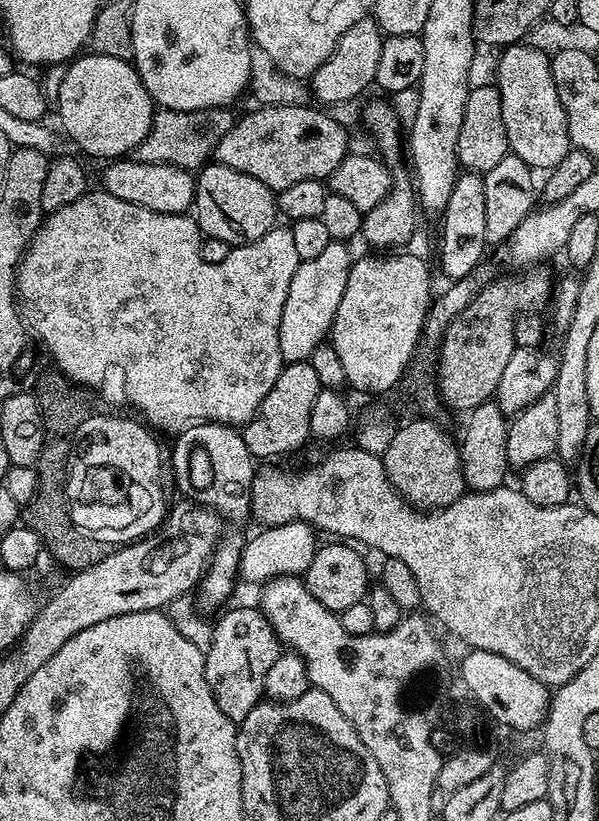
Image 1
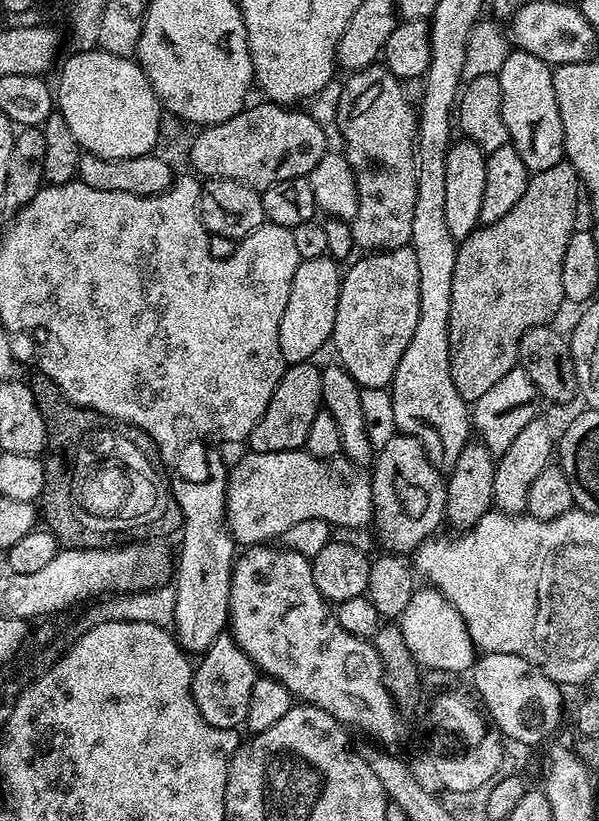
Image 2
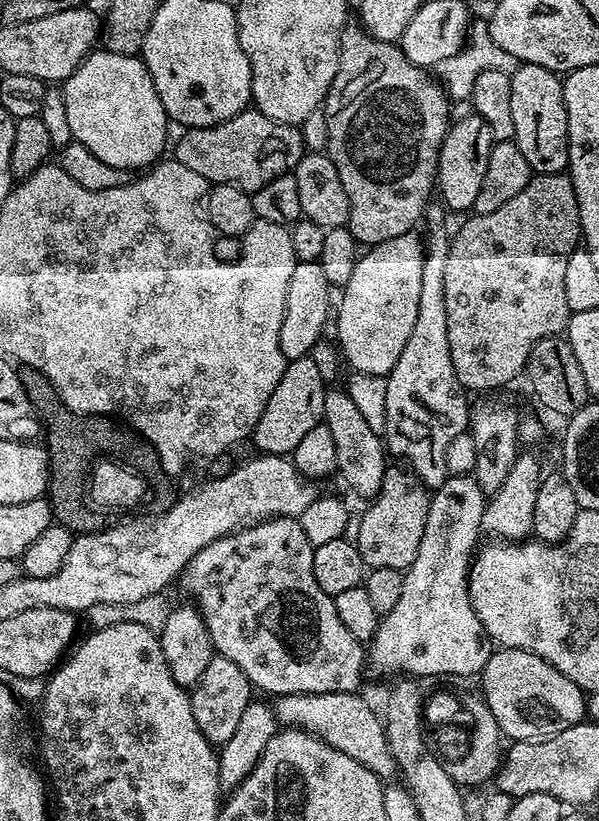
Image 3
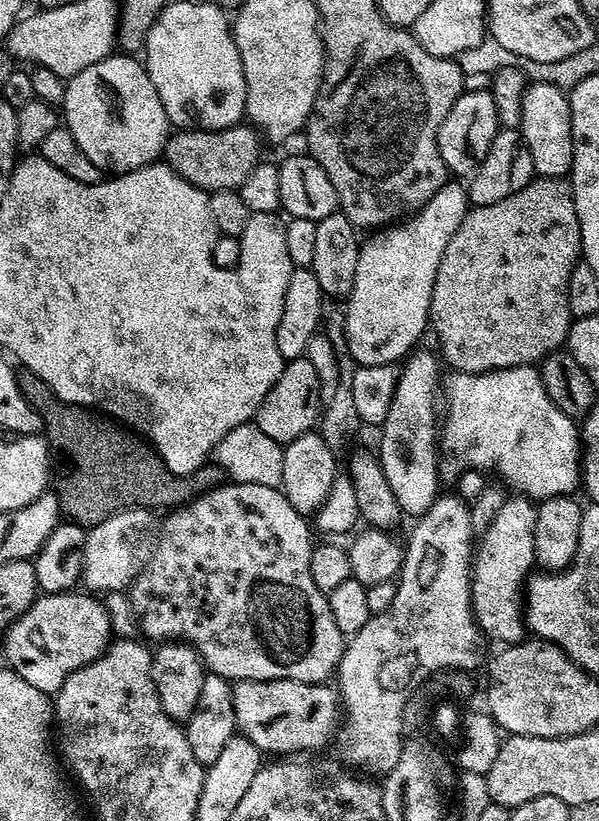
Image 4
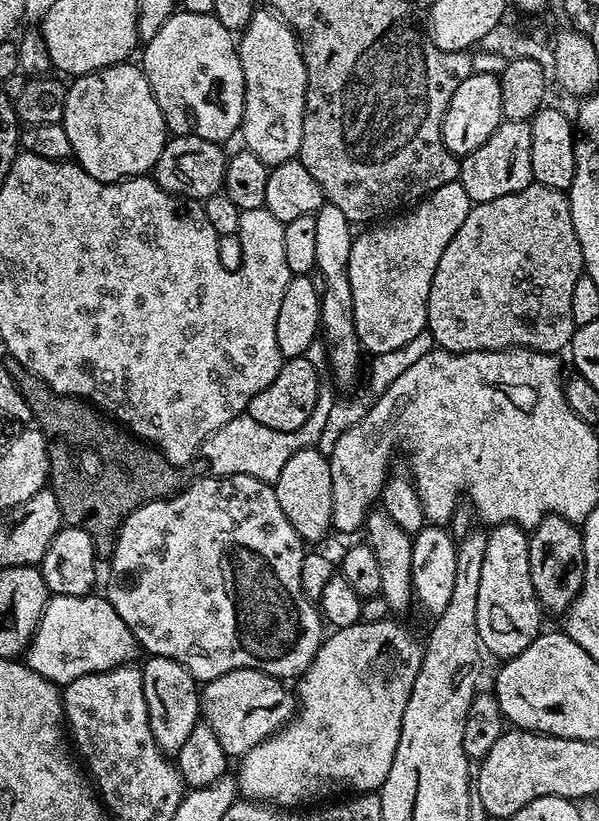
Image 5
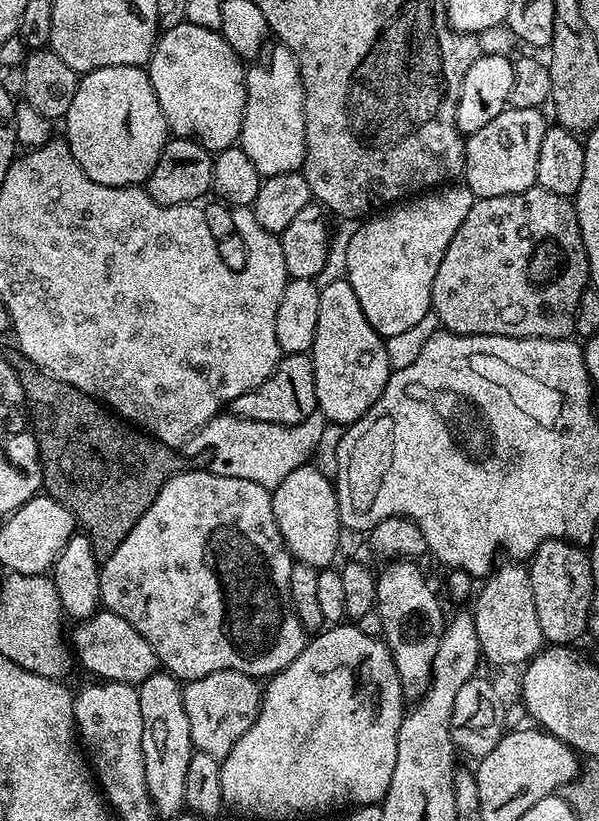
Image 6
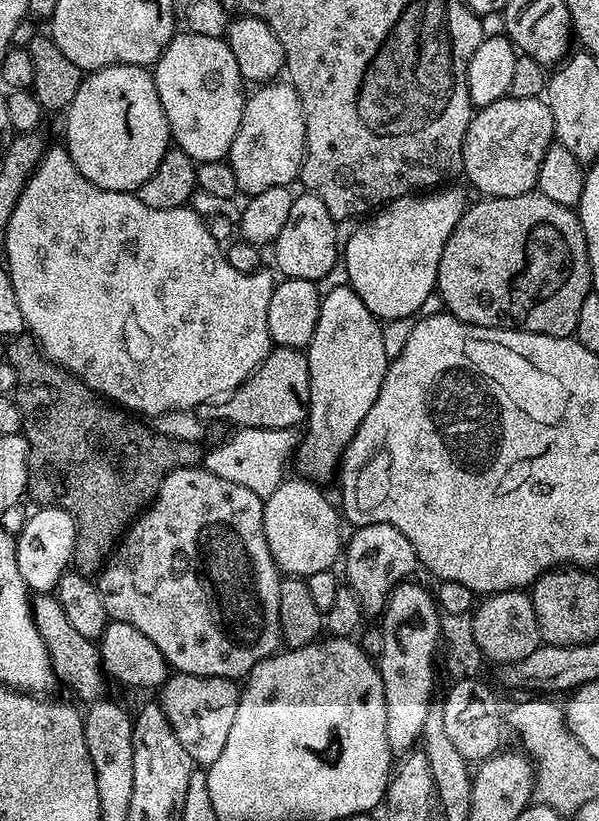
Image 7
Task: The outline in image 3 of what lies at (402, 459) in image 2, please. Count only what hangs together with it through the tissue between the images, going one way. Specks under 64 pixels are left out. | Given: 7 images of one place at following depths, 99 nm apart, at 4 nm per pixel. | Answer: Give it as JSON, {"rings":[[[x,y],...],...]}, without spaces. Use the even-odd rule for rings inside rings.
{"rings":[[[390,466],[382,478],[382,490],[371,497],[368,509],[360,516],[354,543],[362,554],[365,569],[385,568],[404,572],[418,555],[418,542],[426,530],[426,514],[430,503],[429,489],[404,466]],[[400,467],[400,468],[396,468]]]}

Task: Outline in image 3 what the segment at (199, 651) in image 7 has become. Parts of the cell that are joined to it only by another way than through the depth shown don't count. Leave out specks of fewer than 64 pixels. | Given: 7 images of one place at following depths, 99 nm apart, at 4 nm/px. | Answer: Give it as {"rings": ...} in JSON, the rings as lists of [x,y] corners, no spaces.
{"rings":[[[275,516],[272,520],[262,520],[258,524],[249,524],[239,528],[237,532],[232,532],[228,536],[210,542],[210,546],[198,550],[198,554],[194,554],[192,561],[186,565],[178,577],[178,584],[181,584],[193,596],[191,599],[194,601],[200,617],[206,622],[206,630],[212,639],[213,649],[219,655],[230,658],[230,662],[234,662],[234,666],[238,666],[242,670],[242,674],[246,674],[246,678],[252,684],[253,689],[260,691],[261,688],[264,692],[272,692],[273,697],[289,696],[290,694],[356,692],[359,689],[360,679],[364,676],[364,668],[366,672],[365,645],[356,640],[354,634],[350,634],[350,630],[346,630],[346,626],[342,626],[342,621],[338,619],[335,599],[326,595],[322,586],[318,586],[318,582],[314,578],[313,547],[310,538],[306,538],[306,530],[302,530],[297,517]]]}

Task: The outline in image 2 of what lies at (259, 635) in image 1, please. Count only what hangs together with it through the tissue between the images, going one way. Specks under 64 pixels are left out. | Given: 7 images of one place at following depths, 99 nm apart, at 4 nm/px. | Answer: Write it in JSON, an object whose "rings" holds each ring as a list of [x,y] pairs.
{"rings":[[[228,634],[220,635],[199,660],[192,673],[192,697],[202,718],[206,718],[210,726],[239,729],[248,718],[250,694],[258,675],[256,665]]]}

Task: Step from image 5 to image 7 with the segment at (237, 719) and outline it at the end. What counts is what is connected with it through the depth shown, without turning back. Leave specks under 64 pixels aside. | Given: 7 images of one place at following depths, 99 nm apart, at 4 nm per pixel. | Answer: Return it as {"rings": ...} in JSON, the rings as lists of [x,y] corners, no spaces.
{"rings":[[[176,672],[158,689],[158,703],[161,710],[170,718],[170,726],[174,726],[174,734],[178,734],[178,742],[182,742],[186,754],[200,766],[207,766],[222,754],[222,746],[226,746],[226,737],[230,734],[230,726],[234,726],[234,714],[238,714],[240,688],[236,680],[228,680],[225,676],[195,676],[185,672]]]}

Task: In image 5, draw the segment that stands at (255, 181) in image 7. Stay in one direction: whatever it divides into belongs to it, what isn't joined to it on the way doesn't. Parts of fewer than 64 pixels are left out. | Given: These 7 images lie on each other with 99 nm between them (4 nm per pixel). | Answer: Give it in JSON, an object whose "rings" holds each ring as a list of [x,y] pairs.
{"rings":[[[258,10],[238,36],[242,74],[244,75],[244,113],[239,135],[244,136],[243,147],[252,152],[263,163],[275,166],[287,160],[297,159],[302,146],[302,122],[306,106],[306,62],[300,41],[296,39],[290,25],[271,10]]]}

